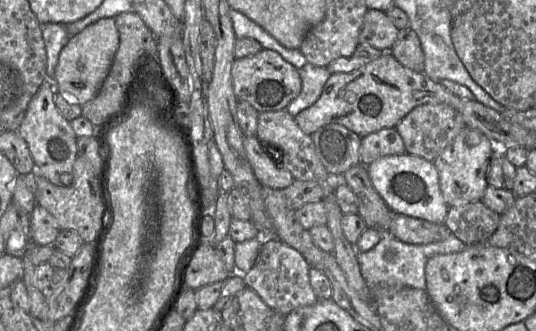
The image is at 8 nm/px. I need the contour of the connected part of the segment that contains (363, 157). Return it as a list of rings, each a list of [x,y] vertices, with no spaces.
[[[396,127],[383,128],[361,139],[360,160],[365,166],[382,156],[405,152],[403,140]]]

